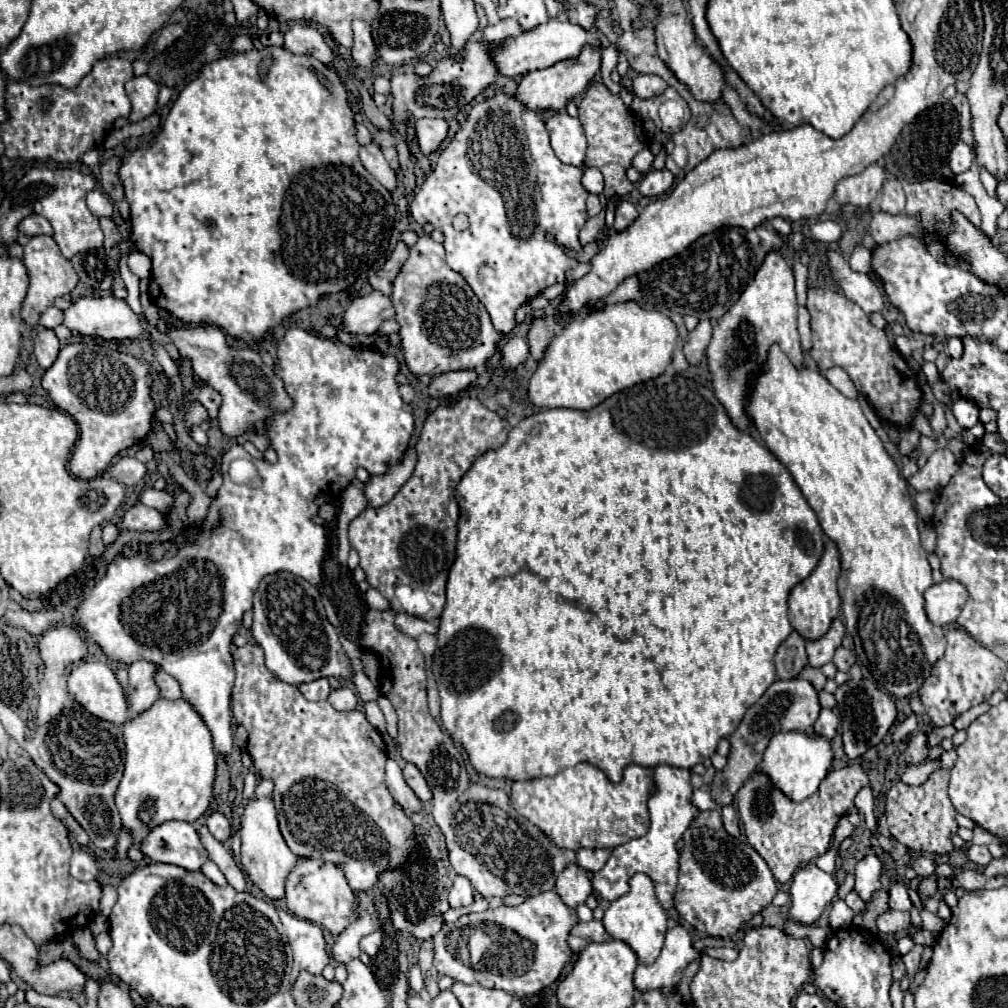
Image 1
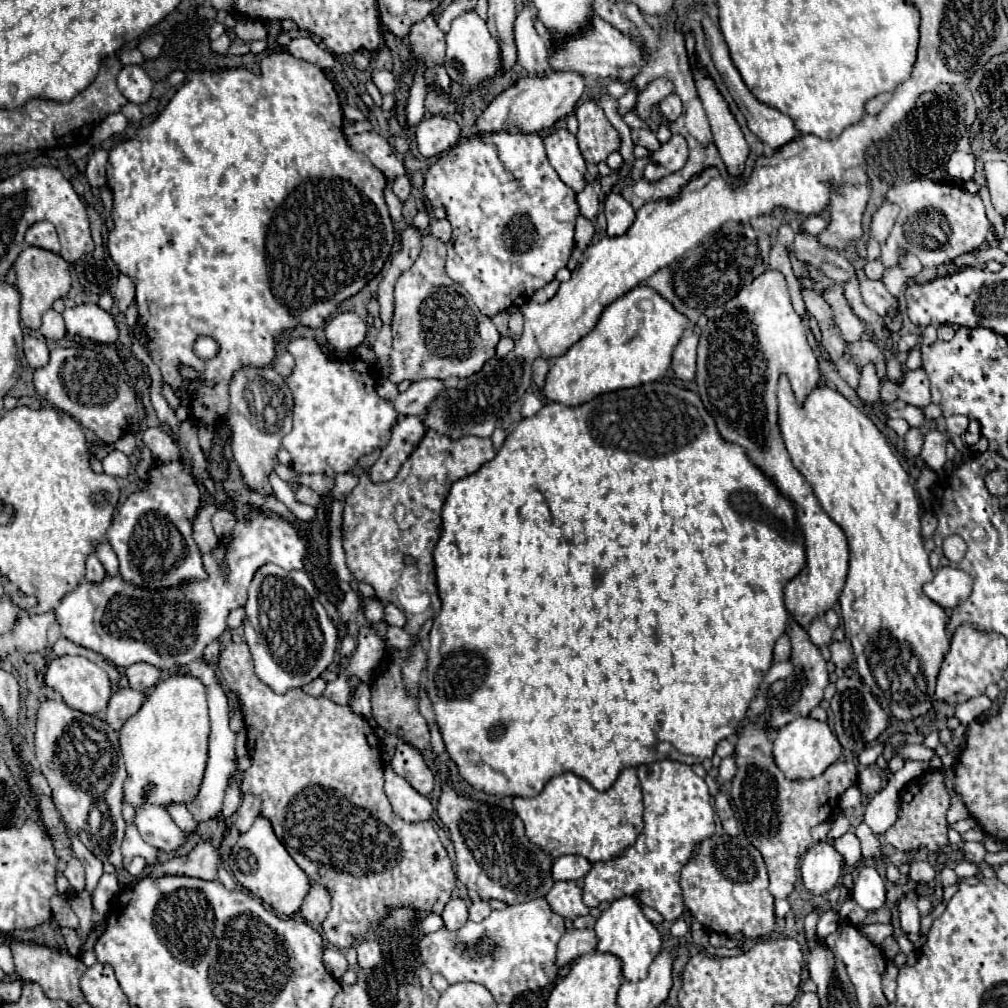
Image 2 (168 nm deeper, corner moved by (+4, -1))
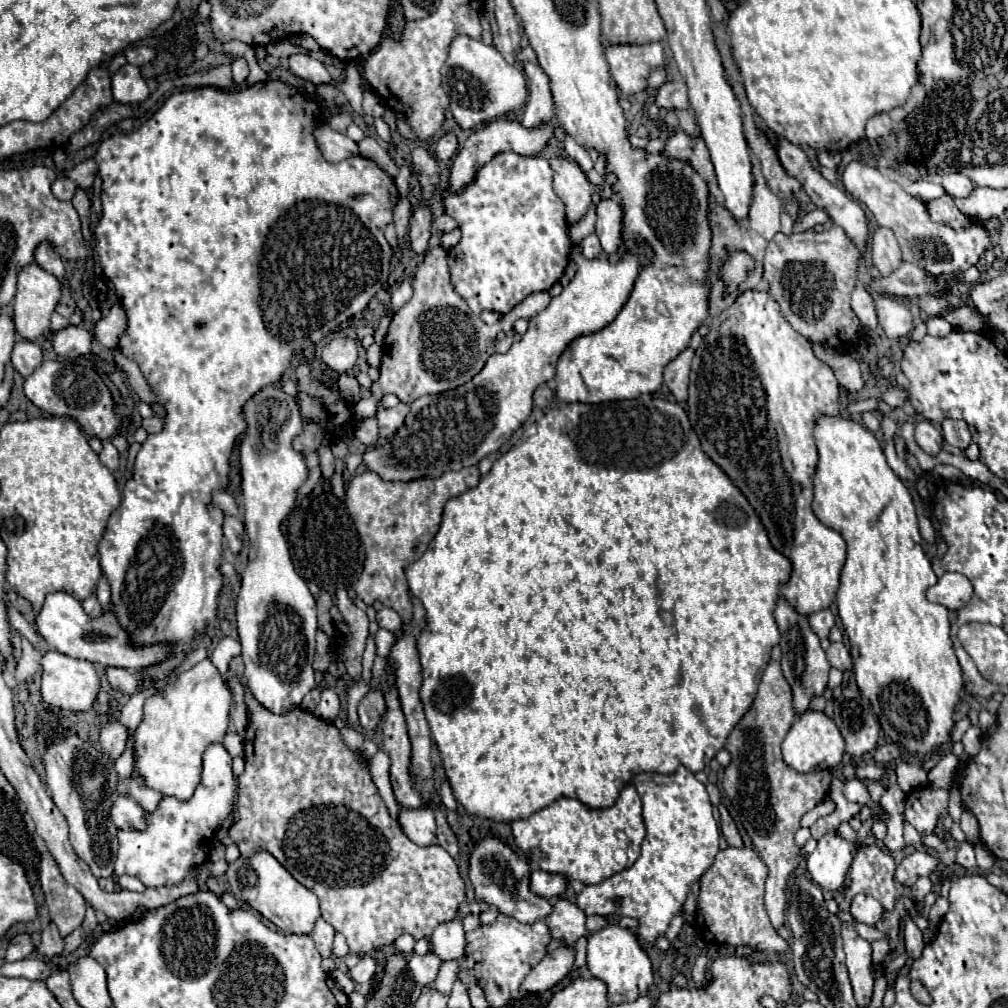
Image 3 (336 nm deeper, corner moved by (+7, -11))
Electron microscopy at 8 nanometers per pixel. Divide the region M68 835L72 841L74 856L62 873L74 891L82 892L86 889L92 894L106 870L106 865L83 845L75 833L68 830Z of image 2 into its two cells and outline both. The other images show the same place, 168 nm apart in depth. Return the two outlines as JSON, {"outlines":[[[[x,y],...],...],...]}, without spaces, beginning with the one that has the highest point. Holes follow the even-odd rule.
{"outlines":[[[[68,830],[68,835],[72,841],[73,854],[76,859],[85,867],[86,870],[86,891],[92,894],[95,888],[97,888],[98,881],[106,870],[106,865],[97,859],[83,842],[77,838],[75,833]]],[[[75,856],[71,859],[65,870],[62,872],[69,881],[70,886],[74,891],[83,891],[86,889],[86,870],[85,867],[76,859]]]]}

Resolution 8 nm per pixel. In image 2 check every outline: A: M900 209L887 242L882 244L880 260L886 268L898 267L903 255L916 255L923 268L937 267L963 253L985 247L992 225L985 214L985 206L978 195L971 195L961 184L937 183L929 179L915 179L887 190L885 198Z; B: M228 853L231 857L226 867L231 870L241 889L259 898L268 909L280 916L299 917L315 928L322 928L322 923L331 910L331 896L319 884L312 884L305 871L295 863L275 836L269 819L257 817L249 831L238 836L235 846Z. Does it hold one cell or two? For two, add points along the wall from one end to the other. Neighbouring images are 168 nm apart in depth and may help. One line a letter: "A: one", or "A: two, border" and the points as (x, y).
A: one
B: two, border (311, 883), (299, 907), (299, 916)

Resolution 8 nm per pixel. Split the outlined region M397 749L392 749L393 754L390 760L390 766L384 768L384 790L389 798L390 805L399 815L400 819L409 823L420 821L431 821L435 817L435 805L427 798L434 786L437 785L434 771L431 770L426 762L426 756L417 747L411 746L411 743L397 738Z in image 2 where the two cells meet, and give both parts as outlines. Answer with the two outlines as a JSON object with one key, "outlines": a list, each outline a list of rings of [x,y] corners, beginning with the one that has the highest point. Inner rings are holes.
{"outlines":[[[[397,738],[397,749],[392,749],[393,754],[390,760],[390,767],[396,775],[404,777],[411,787],[428,796],[437,785],[434,771],[431,770],[426,762],[426,756],[417,747],[411,746],[411,743]]],[[[390,766],[384,768],[384,790],[393,811],[403,821],[417,823],[435,817],[435,805],[426,795],[415,791],[404,777],[396,775]]]]}

